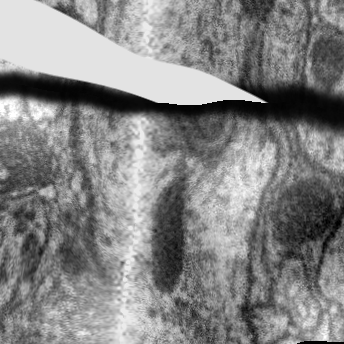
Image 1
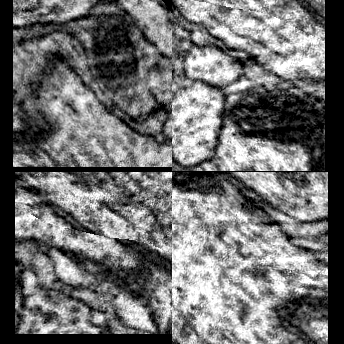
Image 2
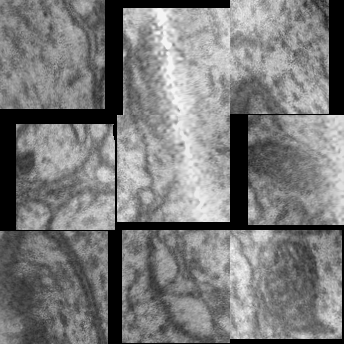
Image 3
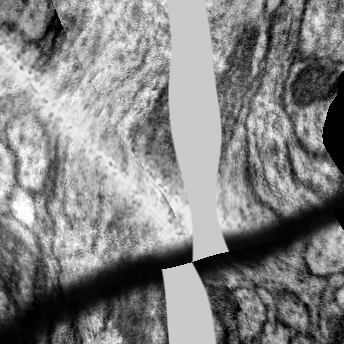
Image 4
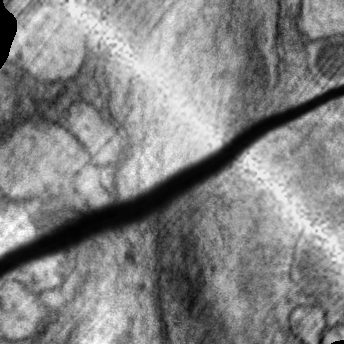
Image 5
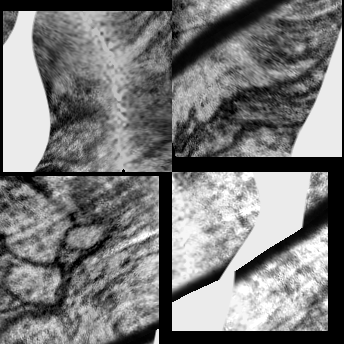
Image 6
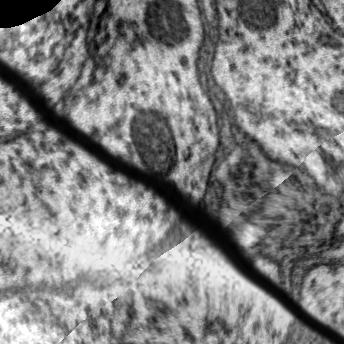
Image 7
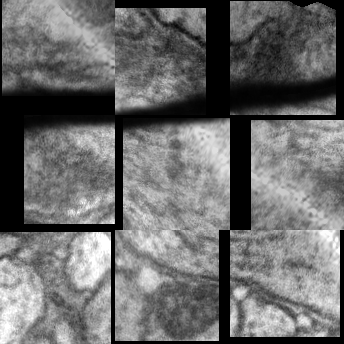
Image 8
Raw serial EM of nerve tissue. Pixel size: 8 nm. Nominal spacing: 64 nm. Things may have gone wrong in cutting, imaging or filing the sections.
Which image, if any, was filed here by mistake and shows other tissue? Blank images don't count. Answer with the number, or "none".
7

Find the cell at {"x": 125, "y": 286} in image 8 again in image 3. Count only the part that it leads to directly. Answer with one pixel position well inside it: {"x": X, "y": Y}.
{"x": 95, "y": 224}

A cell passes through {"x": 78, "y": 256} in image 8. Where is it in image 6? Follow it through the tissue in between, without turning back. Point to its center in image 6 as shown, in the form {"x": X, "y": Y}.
{"x": 33, "y": 284}

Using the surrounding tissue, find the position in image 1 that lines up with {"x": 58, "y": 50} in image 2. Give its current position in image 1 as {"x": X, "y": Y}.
{"x": 275, "y": 153}

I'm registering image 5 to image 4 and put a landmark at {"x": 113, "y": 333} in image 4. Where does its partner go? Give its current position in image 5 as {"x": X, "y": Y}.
{"x": 200, "y": 320}

